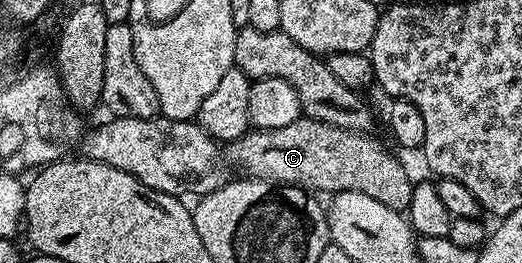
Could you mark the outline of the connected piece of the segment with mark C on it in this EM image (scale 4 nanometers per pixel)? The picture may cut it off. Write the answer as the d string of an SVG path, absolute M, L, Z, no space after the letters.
M303 115L296 123L275 129L254 129L235 141L225 142L224 161L227 166L243 169L250 179L296 185L318 195L359 193L376 199L376 203L384 203L384 207L405 211L415 182L410 181L409 171L370 136L374 135L348 131Z

